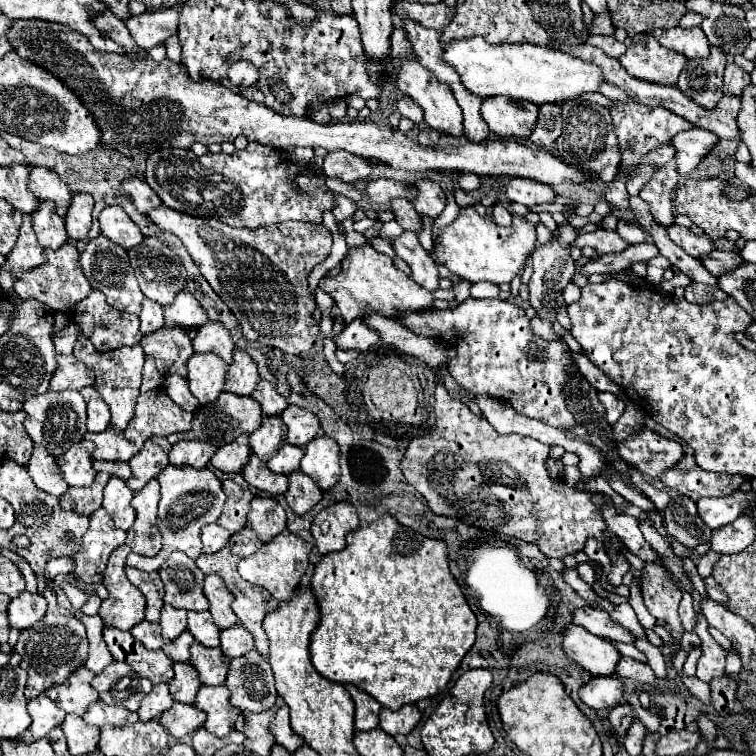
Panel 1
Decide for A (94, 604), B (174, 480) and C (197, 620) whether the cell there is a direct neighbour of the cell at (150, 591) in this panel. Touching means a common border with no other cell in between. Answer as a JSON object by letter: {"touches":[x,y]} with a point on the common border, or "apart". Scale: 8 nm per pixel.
{"A":"apart","B":{"touches":[140,570]},"C":"apart"}

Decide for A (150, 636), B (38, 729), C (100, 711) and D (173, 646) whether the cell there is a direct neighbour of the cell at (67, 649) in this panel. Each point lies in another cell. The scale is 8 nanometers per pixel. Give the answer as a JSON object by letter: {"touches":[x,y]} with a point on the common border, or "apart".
{"A":"apart","B":{"touches":[36,696]},"C":"apart","D":"apart"}

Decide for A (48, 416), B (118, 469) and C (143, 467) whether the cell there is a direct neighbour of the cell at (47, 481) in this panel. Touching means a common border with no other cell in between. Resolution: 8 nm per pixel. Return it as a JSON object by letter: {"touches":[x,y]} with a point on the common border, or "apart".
{"A":{"touches":[46,449]},"B":"apart","C":"apart"}

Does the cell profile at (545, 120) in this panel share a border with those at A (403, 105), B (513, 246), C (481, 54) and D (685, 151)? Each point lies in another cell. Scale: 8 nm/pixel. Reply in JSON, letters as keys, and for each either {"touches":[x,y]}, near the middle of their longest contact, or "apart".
{"A":"apart","B":"apart","C":{"touches":[550,103]},"D":"apart"}

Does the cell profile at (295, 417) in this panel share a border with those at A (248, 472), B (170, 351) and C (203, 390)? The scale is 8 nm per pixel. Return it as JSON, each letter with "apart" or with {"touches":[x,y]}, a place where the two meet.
{"A":"apart","B":"apart","C":"apart"}

